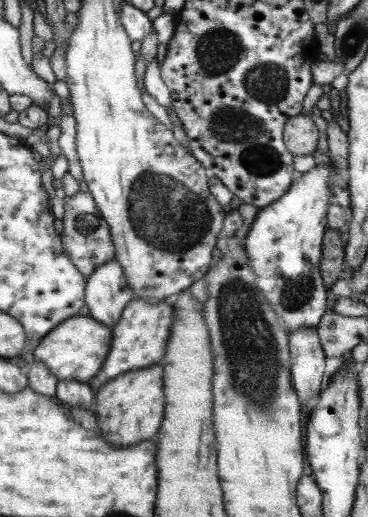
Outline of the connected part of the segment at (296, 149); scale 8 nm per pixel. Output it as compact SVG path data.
M303 114L295 116L285 127L285 141L290 152L295 156L312 154L317 148L319 132L311 117Z

